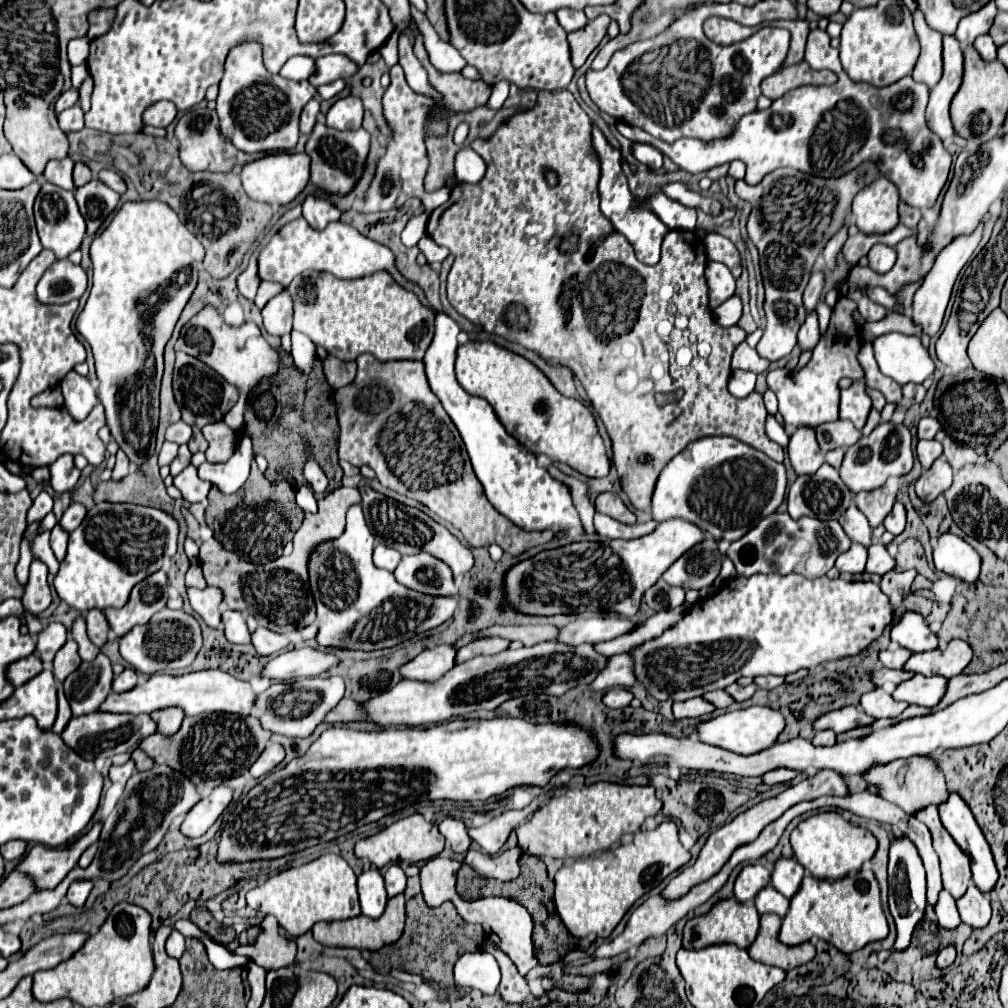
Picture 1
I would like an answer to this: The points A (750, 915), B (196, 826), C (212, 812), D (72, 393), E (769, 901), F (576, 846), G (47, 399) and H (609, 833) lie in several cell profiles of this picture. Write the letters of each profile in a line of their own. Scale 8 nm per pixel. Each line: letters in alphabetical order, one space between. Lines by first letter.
A
B C
D
E
F H
G

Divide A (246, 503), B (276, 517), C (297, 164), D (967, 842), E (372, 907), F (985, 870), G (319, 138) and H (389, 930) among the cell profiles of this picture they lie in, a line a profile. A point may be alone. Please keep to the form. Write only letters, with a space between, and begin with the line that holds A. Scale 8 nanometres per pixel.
A B
C
D F
E
G
H

